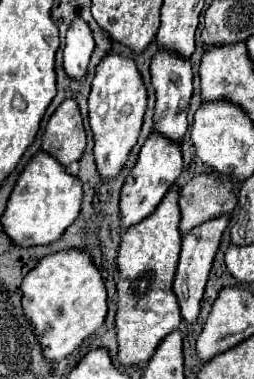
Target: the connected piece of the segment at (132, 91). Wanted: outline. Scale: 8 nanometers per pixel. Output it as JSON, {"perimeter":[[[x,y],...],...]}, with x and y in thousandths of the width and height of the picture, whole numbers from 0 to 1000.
{"perimeter":[[[421,142],[382,174],[350,248],[350,327],[366,343],[366,412],[406,470],[453,470],[508,422],[524,385],[539,380],[563,301],[579,280],[579,243],[555,195],[524,158]]]}

